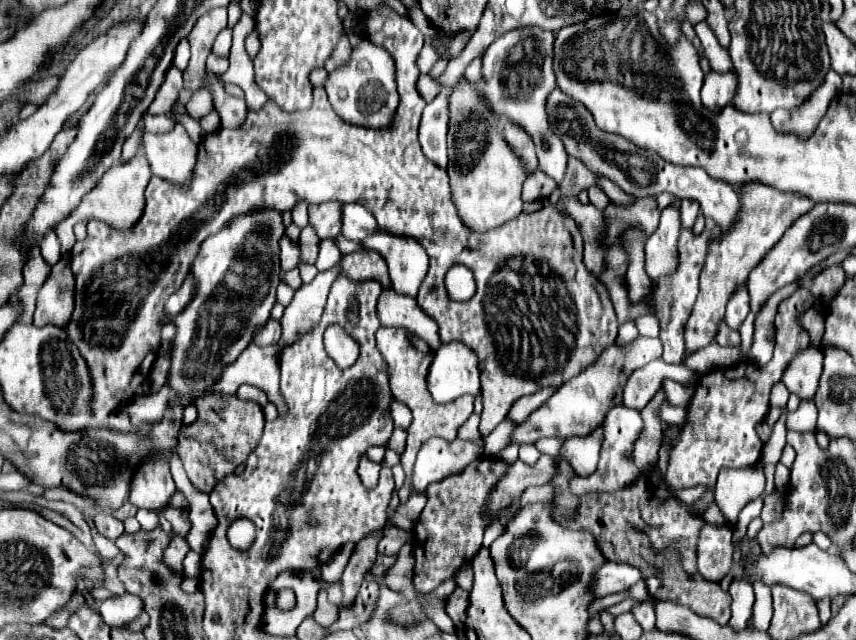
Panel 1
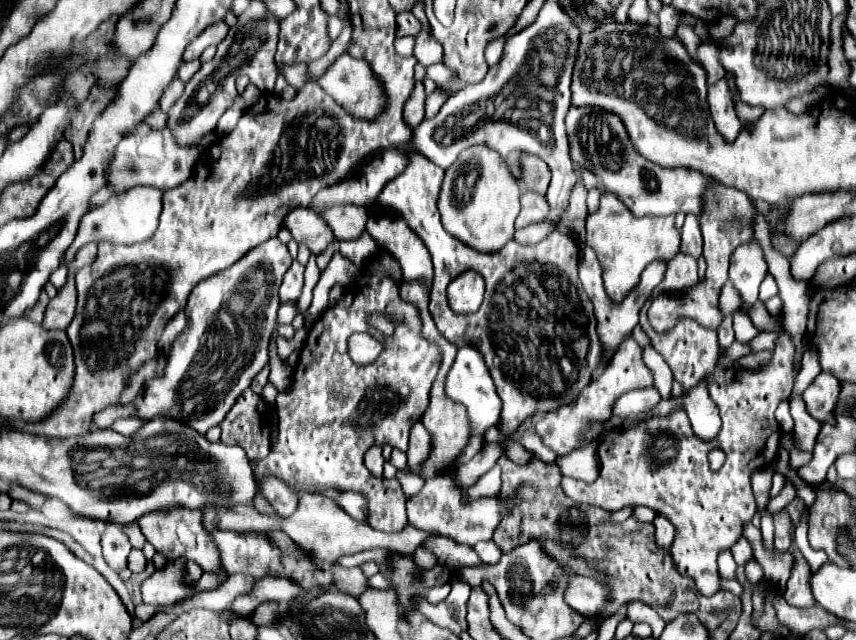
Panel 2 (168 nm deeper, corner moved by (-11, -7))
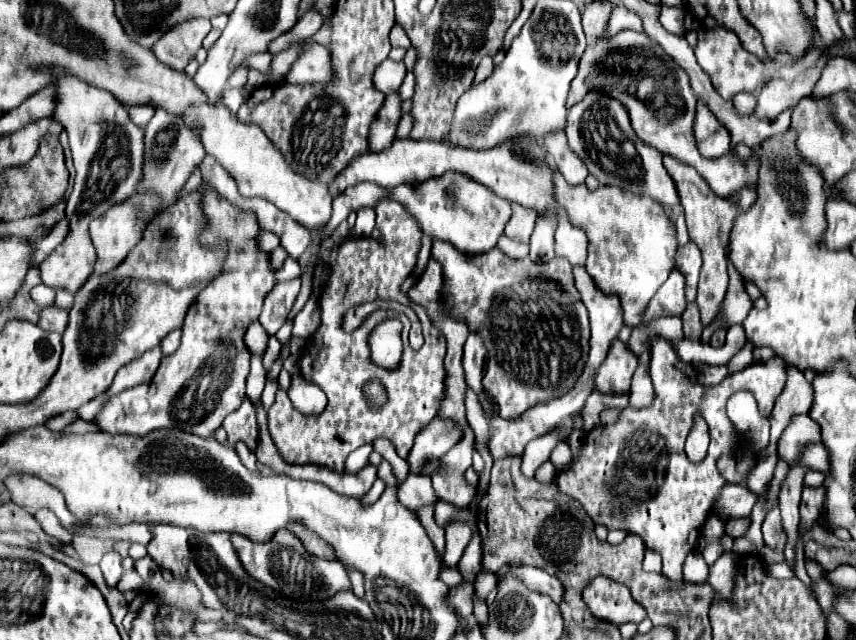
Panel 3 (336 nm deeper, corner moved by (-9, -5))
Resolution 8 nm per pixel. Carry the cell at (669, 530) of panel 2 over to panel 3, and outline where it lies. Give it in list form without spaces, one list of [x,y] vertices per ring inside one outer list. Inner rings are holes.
[[[646,551],[646,557],[644,557],[644,569],[646,571],[660,571],[660,567],[662,567],[662,557],[656,553],[656,551]]]

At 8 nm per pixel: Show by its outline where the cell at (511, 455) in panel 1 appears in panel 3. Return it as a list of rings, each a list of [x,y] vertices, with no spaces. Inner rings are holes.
[[[440,501],[435,505],[435,521],[439,526],[444,526],[448,519],[460,510],[461,508],[452,505],[451,503]]]

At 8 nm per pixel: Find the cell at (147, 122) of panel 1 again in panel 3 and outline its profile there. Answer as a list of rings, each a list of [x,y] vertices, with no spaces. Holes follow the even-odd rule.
[[[138,105],[138,107],[130,107],[128,113],[130,113],[132,123],[136,123],[138,127],[146,127],[146,123],[148,123],[148,121],[152,119],[152,115],[154,115],[154,109],[148,107],[148,105]]]

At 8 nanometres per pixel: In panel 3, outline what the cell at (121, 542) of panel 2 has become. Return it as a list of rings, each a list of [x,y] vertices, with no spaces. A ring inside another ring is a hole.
[[[114,551],[106,553],[100,561],[100,569],[104,573],[104,581],[108,587],[116,587],[122,577],[122,557]]]

